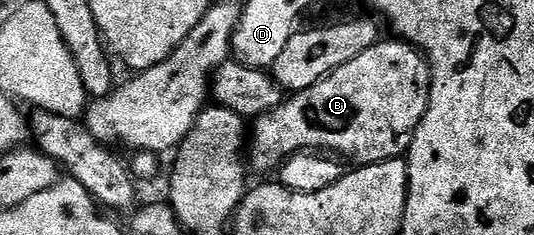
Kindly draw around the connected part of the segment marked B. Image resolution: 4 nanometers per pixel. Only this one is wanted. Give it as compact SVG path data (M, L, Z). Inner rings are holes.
M379 41L372 49L360 53L360 57L348 61L348 65L340 65L340 69L328 73L328 77L316 81L316 85L291 94L274 112L253 120L248 135L249 166L274 173L299 151L333 153L343 160L355 159L353 162L358 165L405 156L430 104L430 67L418 48L401 41L393 42Z

